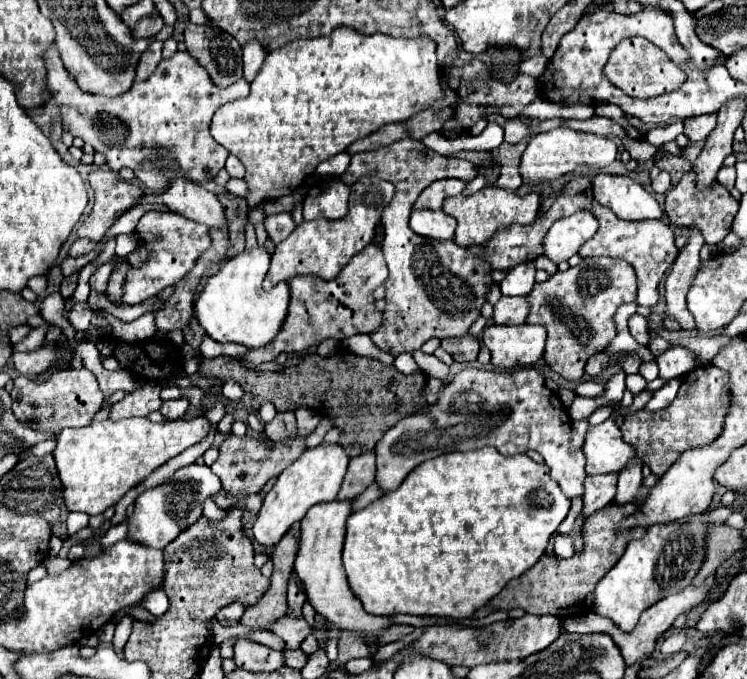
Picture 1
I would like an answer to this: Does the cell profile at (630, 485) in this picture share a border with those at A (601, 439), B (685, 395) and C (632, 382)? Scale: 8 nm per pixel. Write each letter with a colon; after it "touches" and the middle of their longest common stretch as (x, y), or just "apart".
A: touches (626, 463)
B: touches (639, 459)
C: apart

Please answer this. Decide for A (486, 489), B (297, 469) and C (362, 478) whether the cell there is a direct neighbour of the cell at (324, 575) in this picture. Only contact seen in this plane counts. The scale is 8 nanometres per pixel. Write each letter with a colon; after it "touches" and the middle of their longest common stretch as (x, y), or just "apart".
A: touches (348, 581)
B: touches (316, 504)
C: touches (345, 498)

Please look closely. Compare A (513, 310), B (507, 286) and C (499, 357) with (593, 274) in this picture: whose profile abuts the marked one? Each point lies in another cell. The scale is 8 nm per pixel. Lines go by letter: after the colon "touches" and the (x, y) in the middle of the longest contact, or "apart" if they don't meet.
A: touches (527, 308)
B: touches (530, 289)
C: touches (546, 332)

